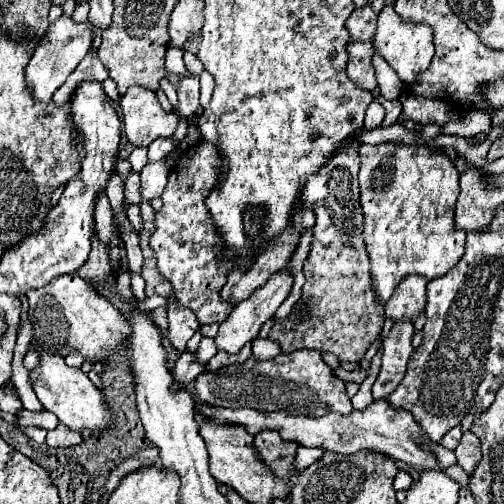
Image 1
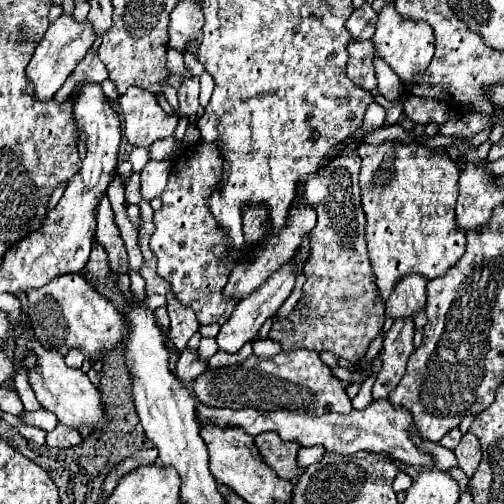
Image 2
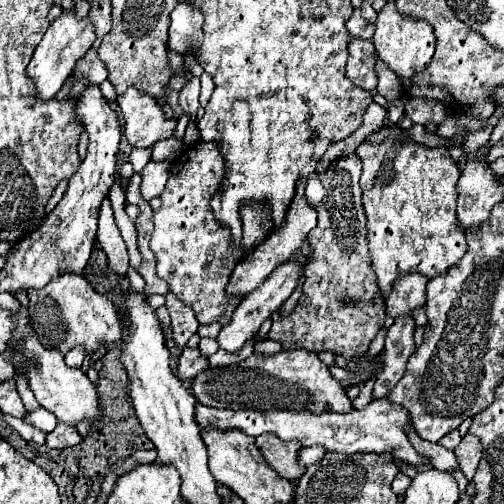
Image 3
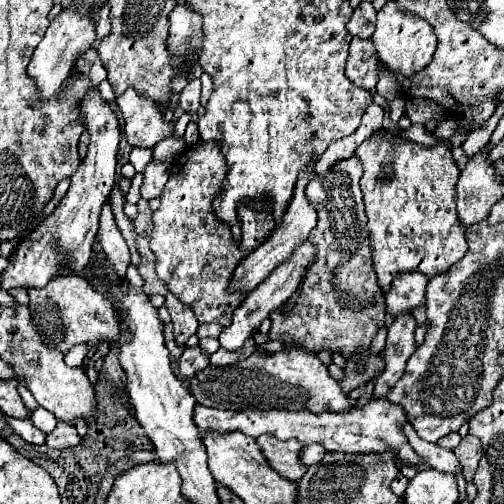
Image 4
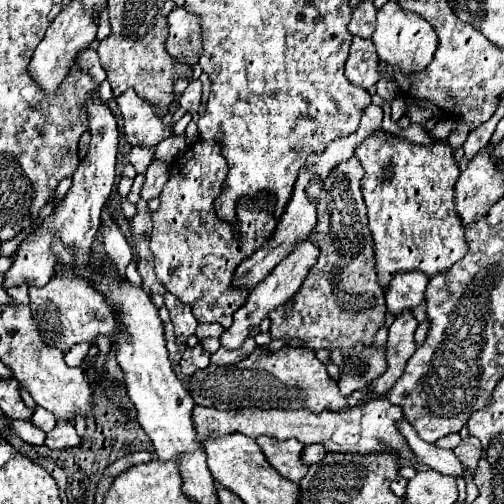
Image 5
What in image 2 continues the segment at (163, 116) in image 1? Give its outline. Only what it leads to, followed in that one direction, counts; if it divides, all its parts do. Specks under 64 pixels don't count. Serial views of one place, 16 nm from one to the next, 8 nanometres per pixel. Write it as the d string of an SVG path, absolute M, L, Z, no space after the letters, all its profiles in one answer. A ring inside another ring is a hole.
M128 88L118 98L118 104L124 114L124 134L132 146L148 148L160 138L170 138L176 130L178 118L168 116L156 96L142 88Z

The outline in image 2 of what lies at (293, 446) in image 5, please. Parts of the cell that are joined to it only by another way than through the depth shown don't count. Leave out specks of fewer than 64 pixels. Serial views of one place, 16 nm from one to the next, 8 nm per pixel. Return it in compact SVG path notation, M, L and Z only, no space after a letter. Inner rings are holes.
M264 432L260 436L256 436L256 446L264 458L264 462L284 480L294 480L298 478L304 468L300 468L296 464L296 454L300 444L292 442L282 442L278 438L278 434L274 432Z

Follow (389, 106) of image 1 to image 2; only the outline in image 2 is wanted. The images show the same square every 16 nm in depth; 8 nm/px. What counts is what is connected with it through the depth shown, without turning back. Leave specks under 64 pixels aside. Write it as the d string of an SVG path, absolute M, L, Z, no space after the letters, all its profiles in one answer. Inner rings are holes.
M376 96L374 100L386 108L386 124L396 124L396 122L400 120L402 110L404 110L404 106L402 106L400 100L392 100L392 102L388 102L388 100L384 100L382 96Z

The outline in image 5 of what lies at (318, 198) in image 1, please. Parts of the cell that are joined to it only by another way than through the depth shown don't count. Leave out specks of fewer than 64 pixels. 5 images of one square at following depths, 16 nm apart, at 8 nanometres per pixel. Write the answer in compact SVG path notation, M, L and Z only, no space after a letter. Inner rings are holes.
M352 158L340 164L324 184L320 184L320 180L312 180L306 188L310 200L316 200L318 204L318 224L312 232L312 240L316 240L320 248L320 258L298 294L288 304L268 312L272 322L270 334L274 340L300 338L310 350L340 348L346 356L356 340L364 340L364 344L368 344L376 336L378 328L384 326L386 300L376 274L374 240L360 194L362 176L362 164Z

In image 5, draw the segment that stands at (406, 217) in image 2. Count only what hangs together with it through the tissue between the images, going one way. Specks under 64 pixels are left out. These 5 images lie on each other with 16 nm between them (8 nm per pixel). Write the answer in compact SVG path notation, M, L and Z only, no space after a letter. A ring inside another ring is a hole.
M374 130L358 144L354 156L366 172L362 196L376 244L376 270L382 288L388 288L396 272L420 270L434 276L464 256L464 226L454 206L454 184L460 170L448 144L424 146Z

